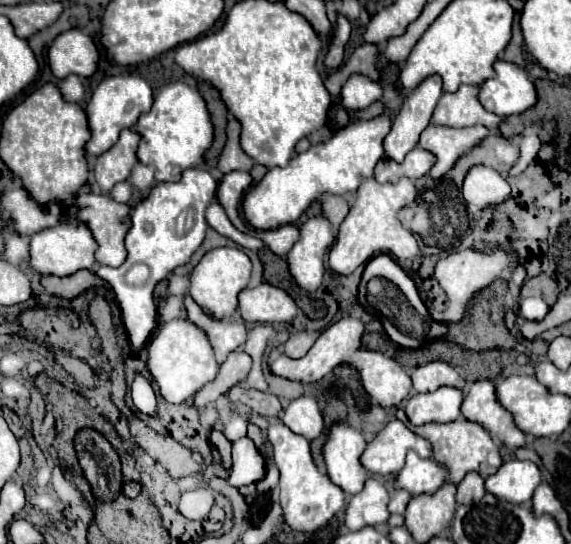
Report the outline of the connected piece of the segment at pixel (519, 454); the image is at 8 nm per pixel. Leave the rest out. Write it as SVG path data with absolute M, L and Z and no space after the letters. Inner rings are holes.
M530 446L518 448L514 454L516 454L516 458L518 458L518 460L530 460L530 462L534 462L538 468L542 468L542 460L540 460L540 456L538 456Z

